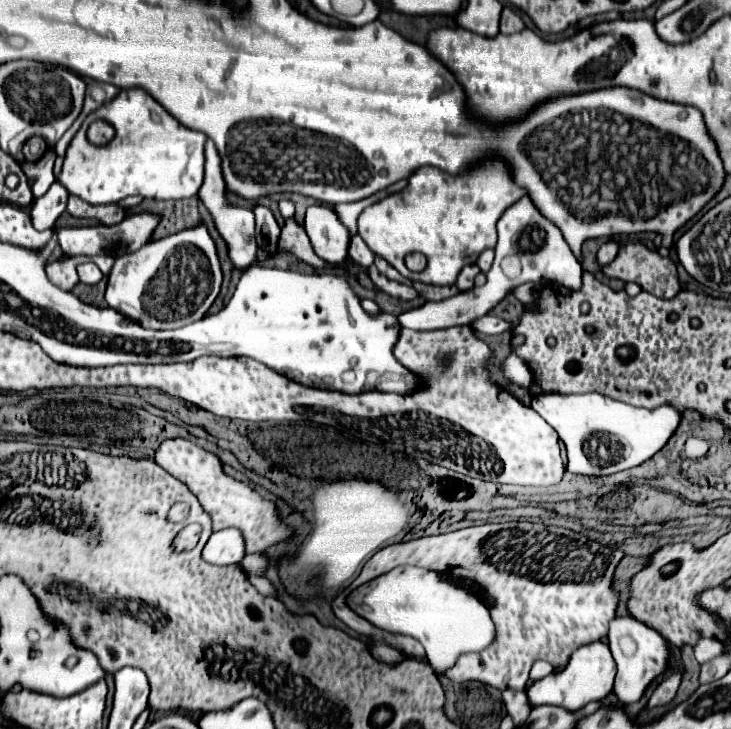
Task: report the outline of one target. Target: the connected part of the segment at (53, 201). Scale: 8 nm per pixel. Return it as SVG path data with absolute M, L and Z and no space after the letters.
M54 181L52 187L46 191L46 195L34 199L30 211L32 225L38 231L52 229L56 219L66 211L66 199L68 199L68 189L62 183Z

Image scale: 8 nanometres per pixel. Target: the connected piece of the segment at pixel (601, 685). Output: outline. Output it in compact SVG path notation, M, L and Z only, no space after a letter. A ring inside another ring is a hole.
M594 641L584 647L578 647L570 659L568 665L558 671L550 673L548 677L536 681L528 691L530 691L530 703L532 705L558 705L566 707L570 713L580 711L586 703L594 699L606 699L608 693L612 693L612 683L616 677L616 663L612 659L612 653L606 643Z

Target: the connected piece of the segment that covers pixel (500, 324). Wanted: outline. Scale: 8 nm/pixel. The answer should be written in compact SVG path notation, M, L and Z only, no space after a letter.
M490 313L480 317L480 319L476 319L470 327L474 331L478 331L478 333L484 333L484 335L498 335L502 331L510 331L512 329L505 320Z

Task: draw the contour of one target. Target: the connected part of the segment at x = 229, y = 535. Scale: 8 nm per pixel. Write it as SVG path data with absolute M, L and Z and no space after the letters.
M236 529L214 531L202 549L202 559L212 565L240 565L244 557L244 539Z

